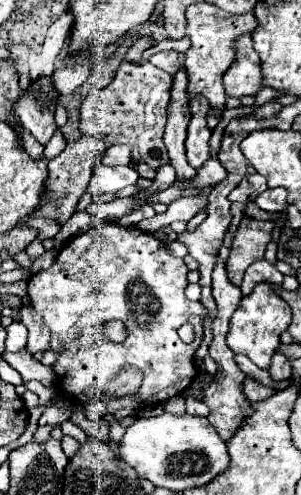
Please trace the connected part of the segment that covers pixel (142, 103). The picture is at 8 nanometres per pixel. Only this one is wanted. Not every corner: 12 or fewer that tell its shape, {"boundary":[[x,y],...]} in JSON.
{"boundary":[[123,61],[81,105],[79,131],[169,163],[171,75]]}

